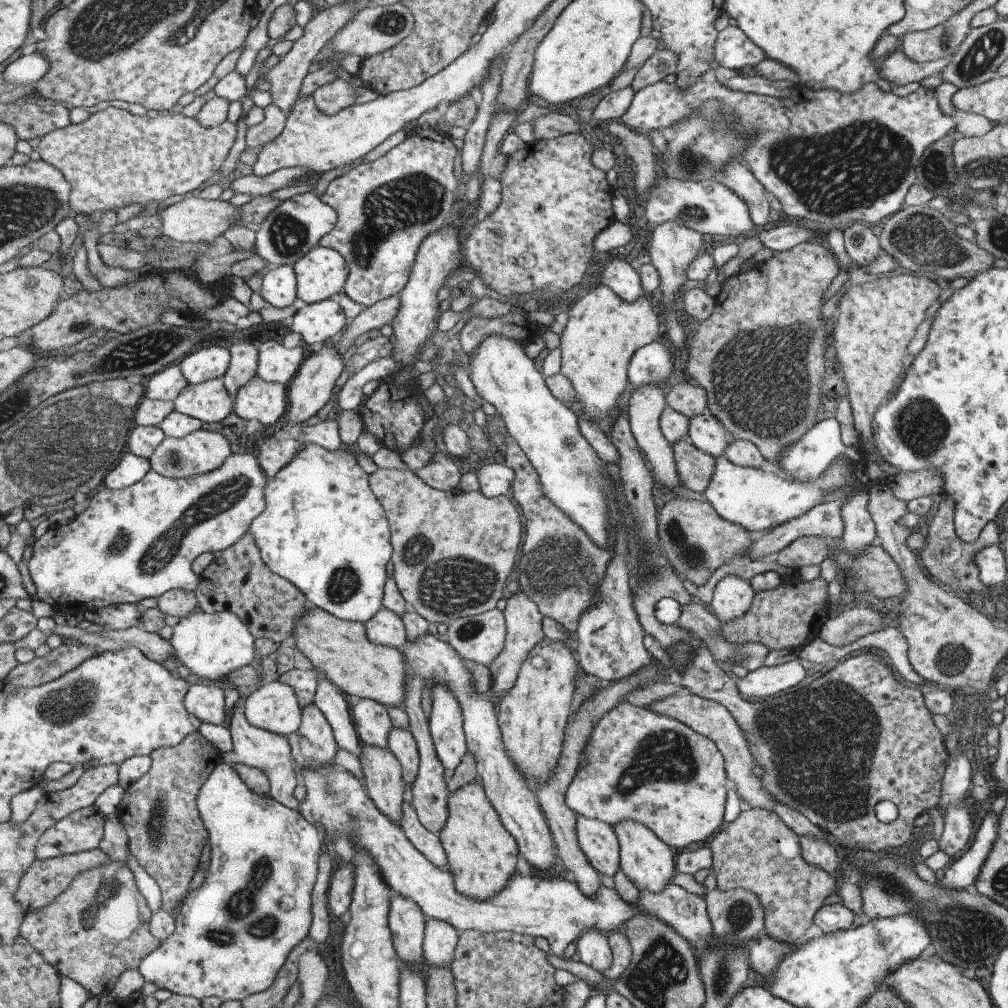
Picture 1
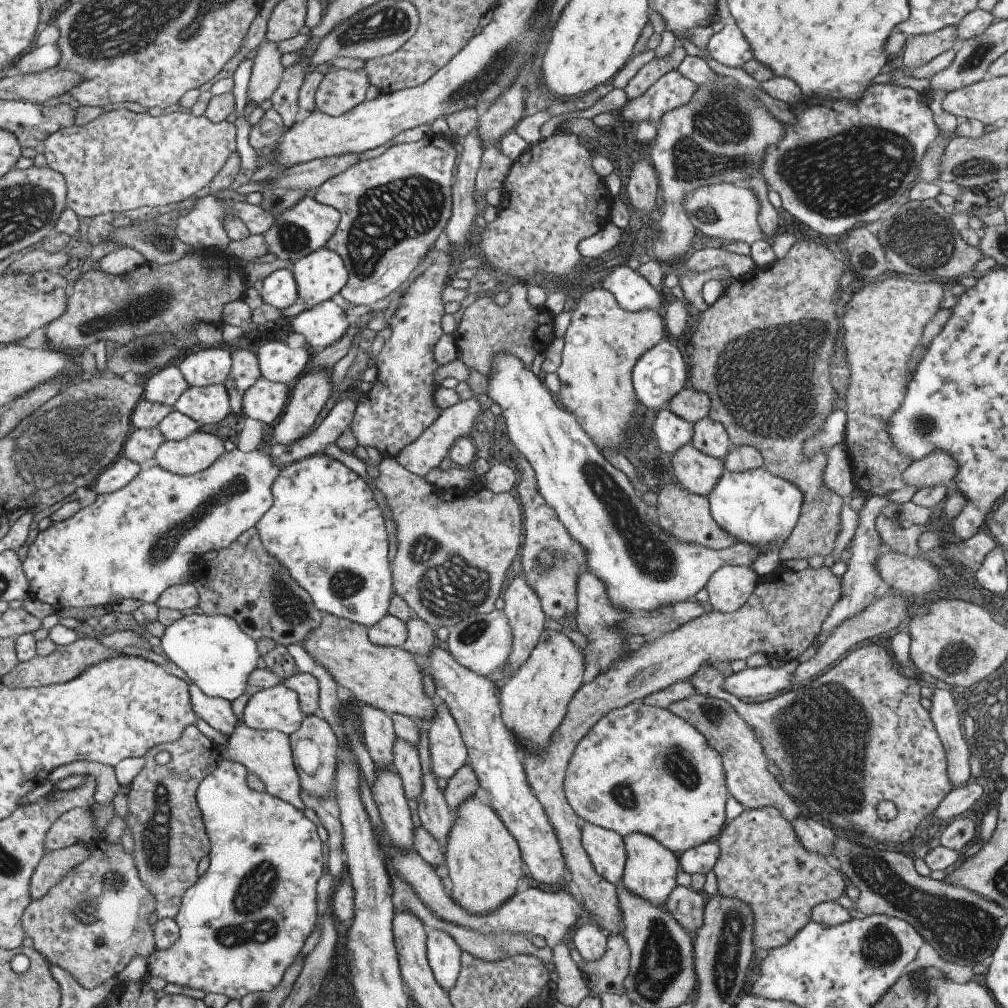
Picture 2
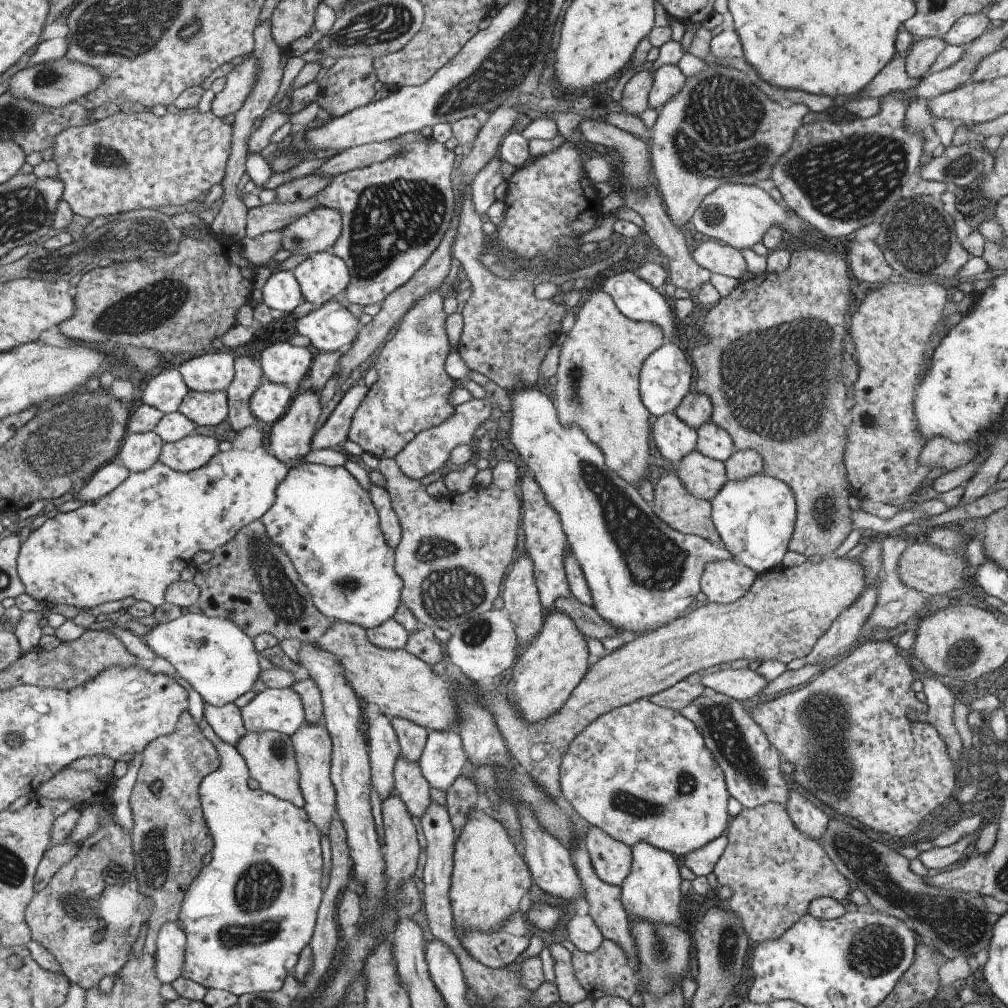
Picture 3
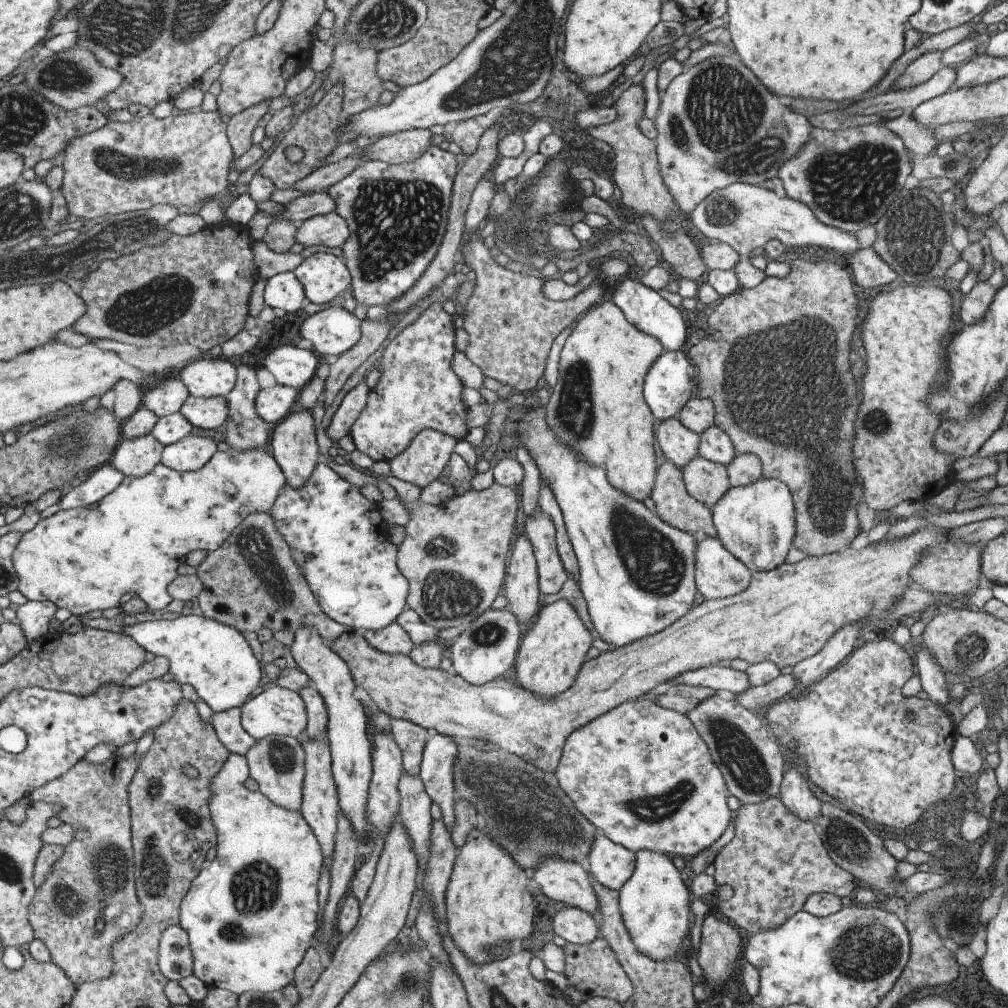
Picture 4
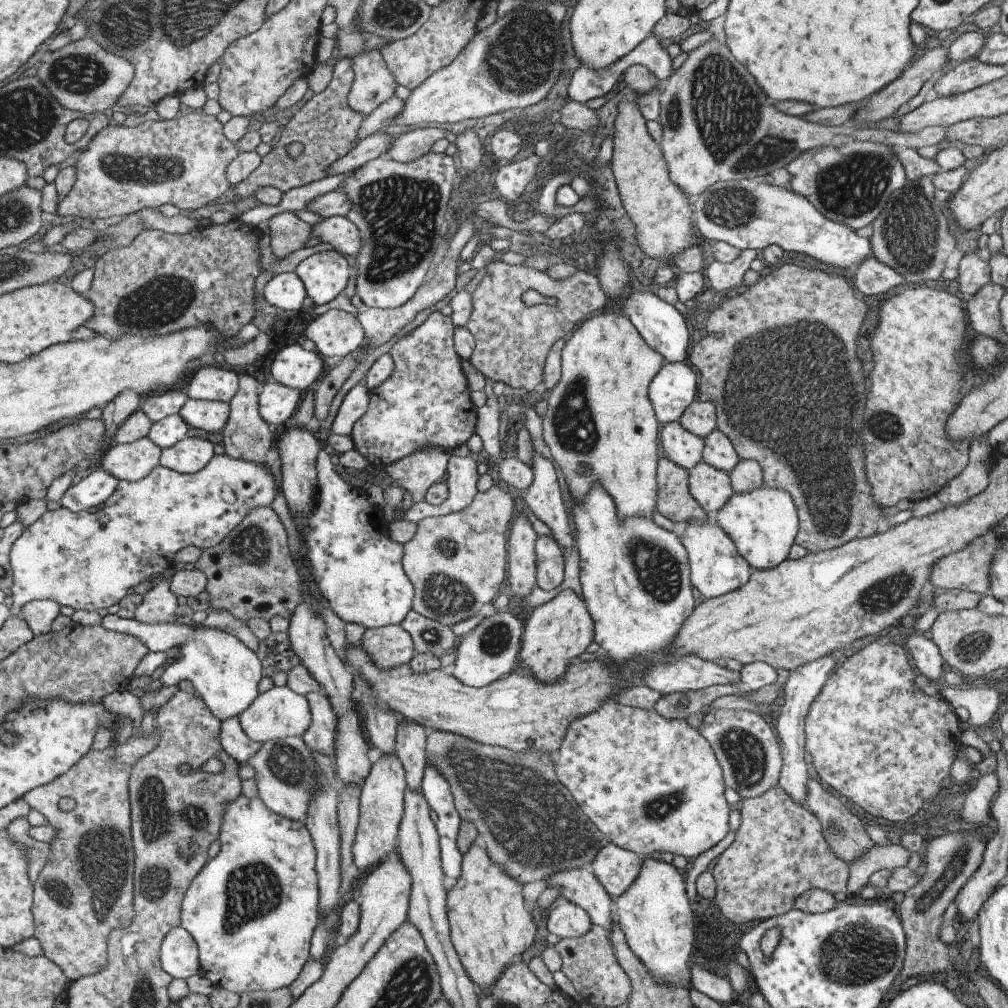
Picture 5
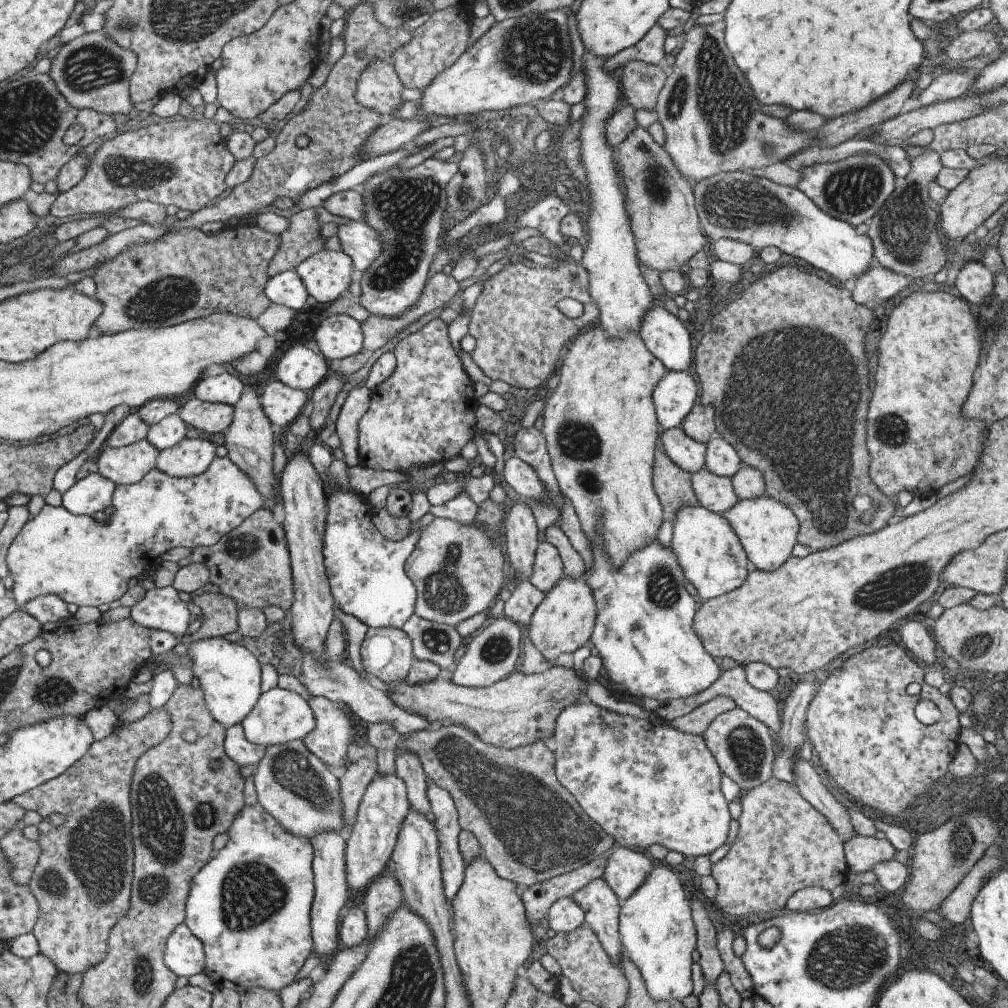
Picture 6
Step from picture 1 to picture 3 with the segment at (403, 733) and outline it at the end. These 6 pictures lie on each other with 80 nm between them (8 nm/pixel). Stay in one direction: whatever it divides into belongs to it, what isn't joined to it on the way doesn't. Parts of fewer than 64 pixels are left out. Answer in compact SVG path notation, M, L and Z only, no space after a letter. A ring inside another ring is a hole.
M399 755L394 764L393 778L392 786L403 801L408 815L420 819L430 799L429 785L421 774L418 761L408 761Z

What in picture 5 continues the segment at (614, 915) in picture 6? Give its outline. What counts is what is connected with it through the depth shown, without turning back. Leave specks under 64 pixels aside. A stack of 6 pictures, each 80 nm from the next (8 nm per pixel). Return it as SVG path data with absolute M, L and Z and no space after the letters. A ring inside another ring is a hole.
M589 868L565 869L554 872L544 880L547 887L556 887L558 894L571 904L582 908L592 924L604 928L607 933L615 917L613 899L599 884Z

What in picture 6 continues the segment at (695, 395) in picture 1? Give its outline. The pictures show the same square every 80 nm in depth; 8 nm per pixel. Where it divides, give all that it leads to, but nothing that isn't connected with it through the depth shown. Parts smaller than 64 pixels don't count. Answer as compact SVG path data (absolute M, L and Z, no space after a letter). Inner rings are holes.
M694 404L683 417L680 427L687 436L705 445L716 432L714 408L712 405Z

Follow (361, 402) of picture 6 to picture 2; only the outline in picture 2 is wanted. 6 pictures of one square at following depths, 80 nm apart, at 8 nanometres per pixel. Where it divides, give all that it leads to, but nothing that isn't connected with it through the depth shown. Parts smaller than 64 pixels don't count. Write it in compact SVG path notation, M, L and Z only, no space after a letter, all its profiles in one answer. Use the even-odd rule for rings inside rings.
M359 390L347 392L325 415L315 430L309 431L289 444L282 445L276 441L271 445L268 456L272 462L277 467L290 465L299 459L321 452L329 443L333 443L341 432L350 426L359 398L354 396L355 391Z

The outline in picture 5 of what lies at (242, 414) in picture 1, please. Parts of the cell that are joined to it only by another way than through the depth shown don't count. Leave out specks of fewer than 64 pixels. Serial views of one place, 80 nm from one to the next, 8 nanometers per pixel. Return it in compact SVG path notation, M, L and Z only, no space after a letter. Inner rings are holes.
M278 382L263 384L258 394L259 416L272 427L279 430L285 425L287 419L296 411L301 392L283 386Z

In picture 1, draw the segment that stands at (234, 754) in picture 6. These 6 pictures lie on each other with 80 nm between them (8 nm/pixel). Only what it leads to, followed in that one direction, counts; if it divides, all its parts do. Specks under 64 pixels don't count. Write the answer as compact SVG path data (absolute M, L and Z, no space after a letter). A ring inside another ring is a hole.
M191 684L182 696L182 704L187 712L199 722L221 724L223 712L223 691L217 686Z

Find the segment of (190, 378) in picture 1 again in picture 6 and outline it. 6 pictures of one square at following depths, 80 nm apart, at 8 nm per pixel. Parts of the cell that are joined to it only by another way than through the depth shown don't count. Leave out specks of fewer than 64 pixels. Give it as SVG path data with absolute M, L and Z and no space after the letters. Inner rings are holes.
M230 373L216 376L203 374L191 390L192 396L208 403L223 403L233 406L242 391L241 380Z

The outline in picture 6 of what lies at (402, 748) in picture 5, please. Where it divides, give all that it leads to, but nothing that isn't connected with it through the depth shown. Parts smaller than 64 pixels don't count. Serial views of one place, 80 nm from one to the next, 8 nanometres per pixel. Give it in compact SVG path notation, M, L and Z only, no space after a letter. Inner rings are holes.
M413 751L397 753L394 765L394 772L404 782L411 809L425 815L430 810L429 801L425 796L427 778L417 753Z

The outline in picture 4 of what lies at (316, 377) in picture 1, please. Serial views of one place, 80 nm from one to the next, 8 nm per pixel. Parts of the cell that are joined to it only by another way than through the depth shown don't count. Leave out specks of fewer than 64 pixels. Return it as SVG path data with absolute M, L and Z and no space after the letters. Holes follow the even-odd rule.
M309 409L291 410L282 421L273 424L272 429L271 439L268 440L269 446L271 446L271 456L280 466L286 480L285 484L298 487L302 482L305 482L320 456L317 443L315 443L311 411Z

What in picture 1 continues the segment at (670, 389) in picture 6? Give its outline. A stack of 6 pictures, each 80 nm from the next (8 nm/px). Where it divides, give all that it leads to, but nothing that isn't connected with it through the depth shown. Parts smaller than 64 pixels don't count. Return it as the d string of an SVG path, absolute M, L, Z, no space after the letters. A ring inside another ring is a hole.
M651 341L637 348L629 357L626 375L633 388L653 383L669 387L667 378L671 374L672 362L662 342Z

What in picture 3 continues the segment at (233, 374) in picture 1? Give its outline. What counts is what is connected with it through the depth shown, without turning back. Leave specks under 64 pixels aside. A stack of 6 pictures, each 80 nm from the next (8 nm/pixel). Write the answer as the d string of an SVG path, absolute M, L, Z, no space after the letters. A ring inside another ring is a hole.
M245 355L234 358L234 375L225 390L228 415L225 420L229 428L239 432L242 428L256 423L251 414L248 400L259 384L262 370L257 361Z

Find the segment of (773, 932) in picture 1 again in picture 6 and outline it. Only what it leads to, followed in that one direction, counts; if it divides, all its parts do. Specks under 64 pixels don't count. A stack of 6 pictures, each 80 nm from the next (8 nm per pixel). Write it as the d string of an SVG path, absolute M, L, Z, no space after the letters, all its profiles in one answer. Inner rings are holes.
M775 777L767 779L757 788L739 797L740 815L738 831L723 858L711 865L710 875L716 882L714 896L717 906L727 916L749 922L750 918L763 919L785 909L786 900L799 889L821 887L833 890L846 879L848 868L840 838L819 814L797 791Z

